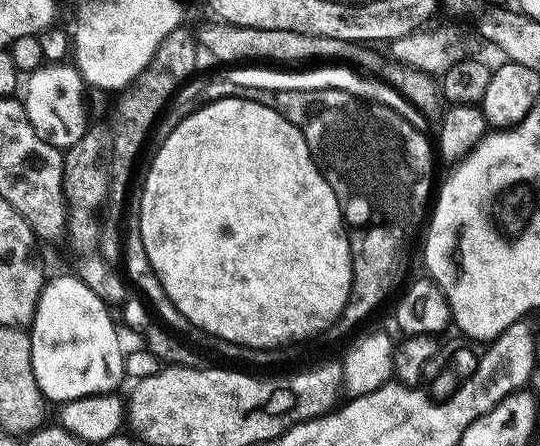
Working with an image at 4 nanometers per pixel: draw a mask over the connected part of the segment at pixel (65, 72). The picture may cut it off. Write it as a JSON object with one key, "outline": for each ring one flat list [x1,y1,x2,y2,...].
{"outline":[[47,63,44,64,39,70,35,70,28,74,27,87,23,89,23,95,25,91,25,97,23,96,23,104,26,112,31,121,32,128,35,129,35,133,39,134,39,137,43,138,43,141,47,141,52,147,56,147,57,150,65,151,68,147,79,141,80,137,85,135,88,130,89,119,85,117,85,91,87,87,81,74,78,73,76,66,68,63]]}

